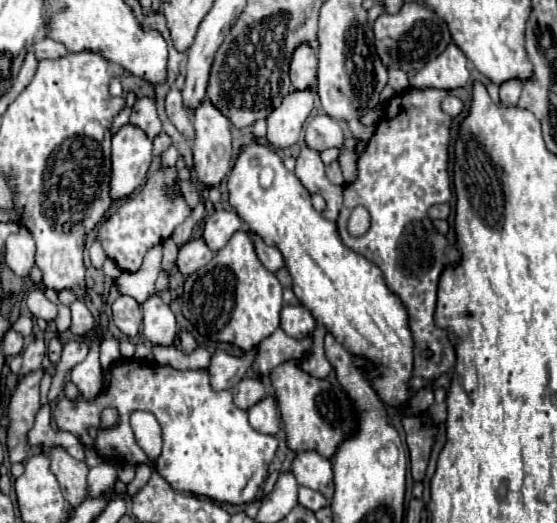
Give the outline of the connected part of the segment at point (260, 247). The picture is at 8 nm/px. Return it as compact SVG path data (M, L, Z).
M253 235L253 241L255 241L257 257L259 257L259 261L263 263L263 267L267 267L267 269L273 271L273 273L277 273L279 269L285 267L285 259L283 259L283 255L279 253L277 247L265 245L265 243L261 241L261 237L257 237L257 235Z

